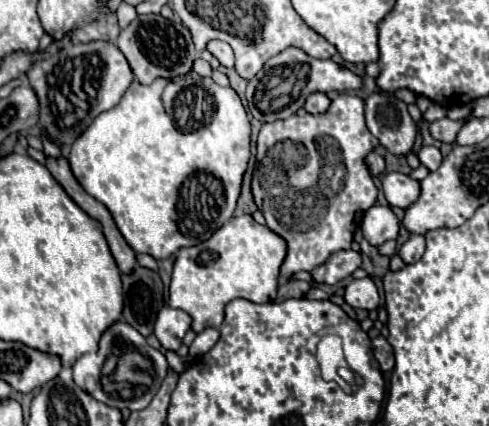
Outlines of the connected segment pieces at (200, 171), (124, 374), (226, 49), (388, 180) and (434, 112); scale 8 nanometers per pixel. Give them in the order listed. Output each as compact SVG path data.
M197 72L175 80L157 78L149 86L133 80L121 102L101 112L73 142L69 164L85 192L107 206L129 246L139 254L165 260L179 248L209 240L233 216L247 170L249 136L251 124L247 112L237 92L229 86L223 88L211 78L201 78Z
M115 322L101 336L97 354L83 354L71 370L75 384L95 400L117 410L143 410L157 394L169 366L165 356L159 350L151 348L133 326L127 322Z
M213 40L207 44L207 50L221 62L221 66L225 68L233 68L235 66L235 58L233 58L233 50L227 42L221 40Z
M399 172L385 176L385 198L391 206L399 206L405 210L413 202L417 202L419 194L421 194L421 184L411 176Z
M432 103L428 110L423 113L422 118L428 122L439 120L446 116L447 109L437 103Z

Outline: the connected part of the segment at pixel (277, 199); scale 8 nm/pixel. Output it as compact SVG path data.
M339 94L333 98L329 110L319 116L303 114L263 124L257 140L257 164L251 190L267 226L283 236L289 246L287 264L281 266L283 280L291 280L297 272L311 272L325 264L333 252L351 248L355 228L359 226L365 210L369 210L377 200L377 188L363 162L377 144L379 140L365 126L363 100L353 94Z

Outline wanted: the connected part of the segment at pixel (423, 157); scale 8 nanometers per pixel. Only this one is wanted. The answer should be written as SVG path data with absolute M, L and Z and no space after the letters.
M423 146L421 152L419 152L419 160L421 160L423 166L427 166L433 172L433 170L439 168L439 164L441 164L443 158L441 158L439 148L435 148L435 146Z

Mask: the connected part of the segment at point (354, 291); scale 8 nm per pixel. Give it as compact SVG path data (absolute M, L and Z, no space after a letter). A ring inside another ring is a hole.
M369 276L363 280L351 280L345 288L345 302L355 310L377 310L379 300L377 286Z

